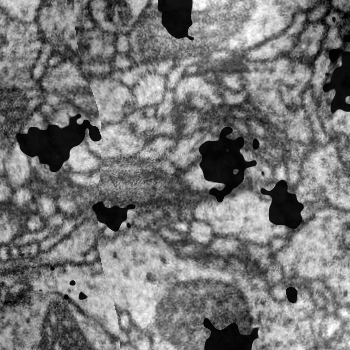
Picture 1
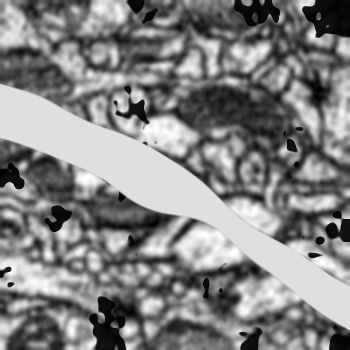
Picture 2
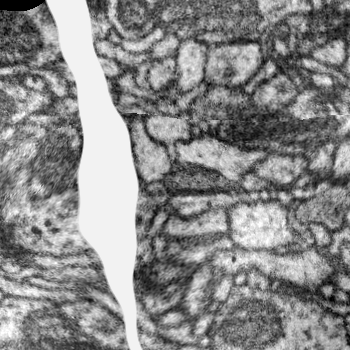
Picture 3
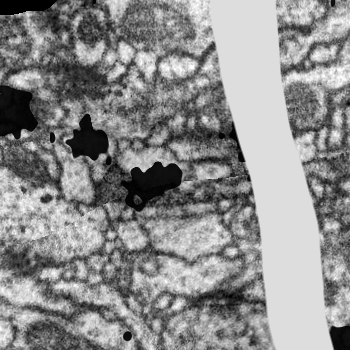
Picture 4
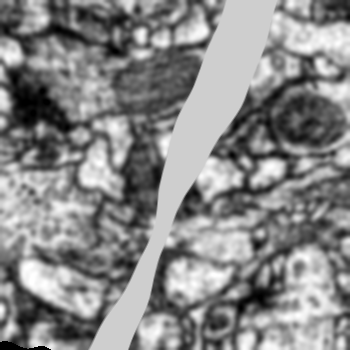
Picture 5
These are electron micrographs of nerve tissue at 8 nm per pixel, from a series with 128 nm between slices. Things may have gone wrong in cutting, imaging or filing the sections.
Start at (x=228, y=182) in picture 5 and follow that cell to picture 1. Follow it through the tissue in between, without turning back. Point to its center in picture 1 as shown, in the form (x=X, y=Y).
(x=118, y=143)

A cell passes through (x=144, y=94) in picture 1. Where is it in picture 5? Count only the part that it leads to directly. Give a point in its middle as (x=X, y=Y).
(x=162, y=38)

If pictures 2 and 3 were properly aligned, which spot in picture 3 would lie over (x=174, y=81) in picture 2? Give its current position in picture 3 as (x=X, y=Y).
(x=167, y=98)

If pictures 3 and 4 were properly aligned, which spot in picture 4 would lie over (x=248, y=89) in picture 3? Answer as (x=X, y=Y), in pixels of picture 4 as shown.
(x=197, y=101)

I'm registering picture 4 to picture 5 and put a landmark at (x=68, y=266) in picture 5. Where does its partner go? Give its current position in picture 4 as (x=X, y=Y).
(x=69, y=288)

